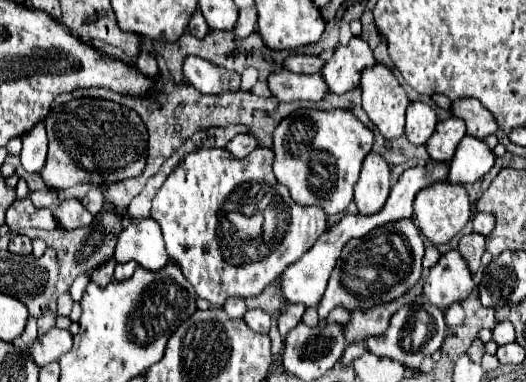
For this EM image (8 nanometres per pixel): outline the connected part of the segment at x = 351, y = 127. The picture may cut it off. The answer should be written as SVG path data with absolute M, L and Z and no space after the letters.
M298 109L274 129L274 175L298 205L322 207L326 215L342 213L354 197L354 185L372 143L374 133L352 111Z

